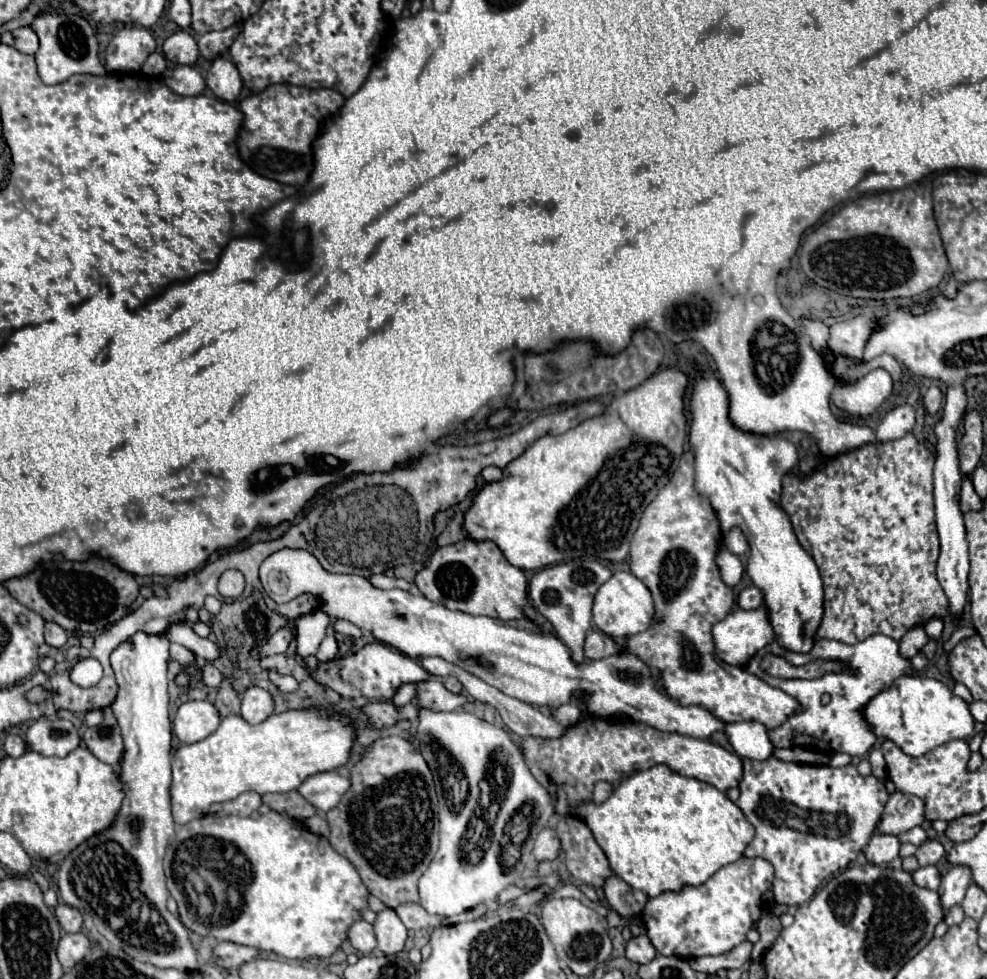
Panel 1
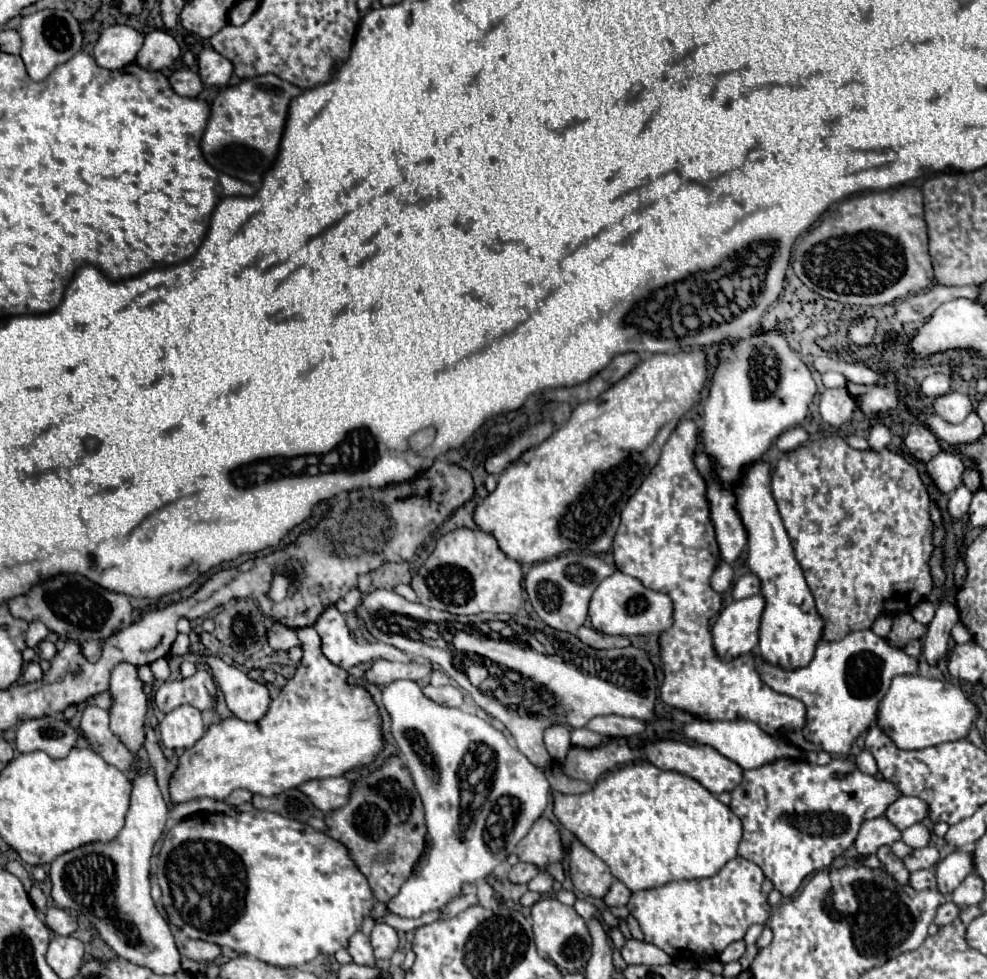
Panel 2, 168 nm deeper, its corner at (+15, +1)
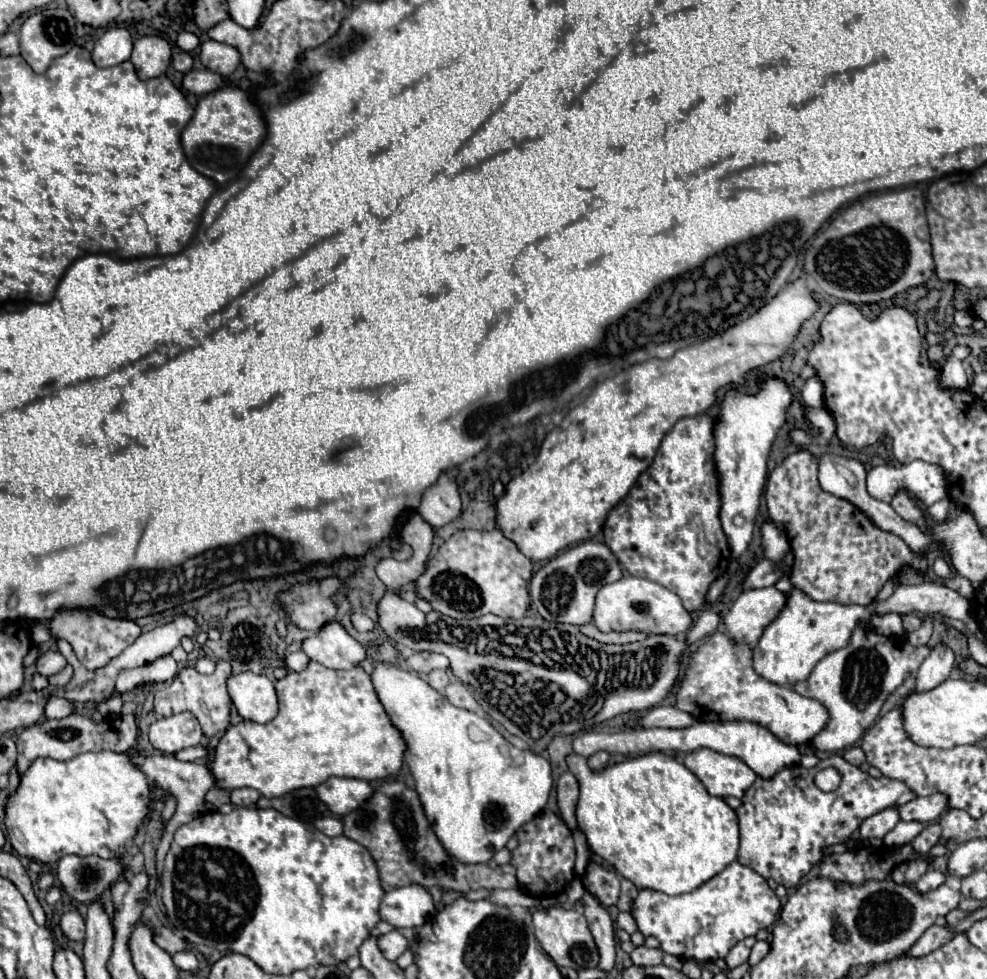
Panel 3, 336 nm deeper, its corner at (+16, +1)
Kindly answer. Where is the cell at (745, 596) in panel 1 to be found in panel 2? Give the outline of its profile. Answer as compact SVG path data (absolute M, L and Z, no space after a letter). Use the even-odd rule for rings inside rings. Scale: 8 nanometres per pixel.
M747 572L745 576L741 576L737 580L737 584L733 586L733 598L741 600L741 598L749 598L753 594L761 592L761 582L753 572Z

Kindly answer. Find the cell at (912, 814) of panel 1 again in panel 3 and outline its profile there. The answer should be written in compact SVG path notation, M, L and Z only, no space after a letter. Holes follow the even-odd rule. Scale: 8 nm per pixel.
M932 794L926 798L914 798L908 804L902 804L898 808L898 812L900 812L900 818L904 822L916 820L916 822L928 824L928 822L936 820L944 808L946 808L946 796L944 794Z

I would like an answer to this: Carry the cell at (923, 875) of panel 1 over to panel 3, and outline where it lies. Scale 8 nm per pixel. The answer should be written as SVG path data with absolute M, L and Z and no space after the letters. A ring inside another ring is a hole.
M930 868L914 886L918 888L918 892L928 892L928 890L934 890L934 888L938 888L940 884L944 884L944 880L946 880L946 876L944 876L942 872Z

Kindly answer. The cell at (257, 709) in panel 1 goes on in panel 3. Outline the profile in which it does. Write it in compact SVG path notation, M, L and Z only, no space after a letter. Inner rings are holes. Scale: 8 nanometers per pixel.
M232 674L228 678L228 694L244 720L264 724L270 722L278 712L276 690L262 674Z

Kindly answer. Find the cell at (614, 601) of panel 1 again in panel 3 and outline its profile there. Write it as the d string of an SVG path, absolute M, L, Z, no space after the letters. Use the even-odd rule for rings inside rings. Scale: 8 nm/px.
M622 576L620 580L606 584L600 588L596 596L596 608L594 608L594 624L600 632L644 632L648 636L652 634L668 634L676 636L690 628L692 616L684 610L680 598L670 592L668 588L650 582L646 578L638 576Z

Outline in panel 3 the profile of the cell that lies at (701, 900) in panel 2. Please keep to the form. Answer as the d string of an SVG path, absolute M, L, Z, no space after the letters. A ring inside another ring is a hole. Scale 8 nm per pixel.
M732 862L720 874L688 894L668 896L656 890L640 890L630 910L638 930L644 936L658 938L664 952L702 962L724 958L736 942L754 936L762 928L770 928L778 912L780 900L768 882L740 862Z

